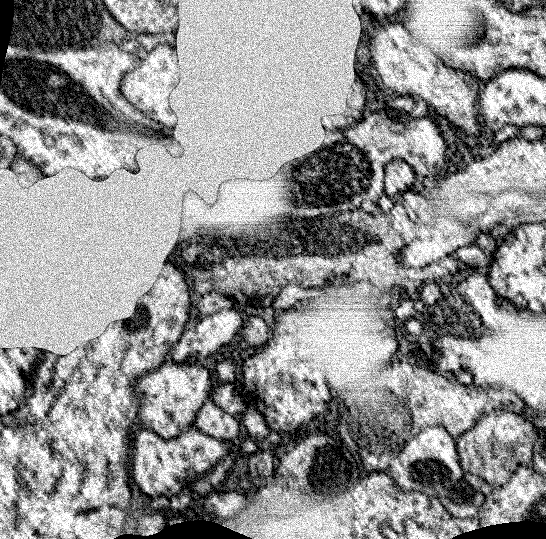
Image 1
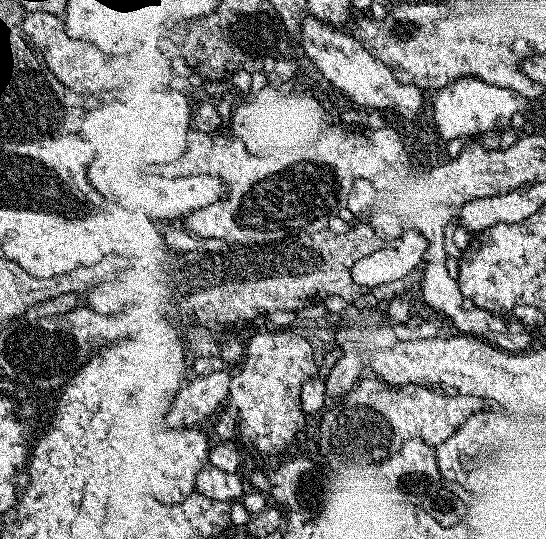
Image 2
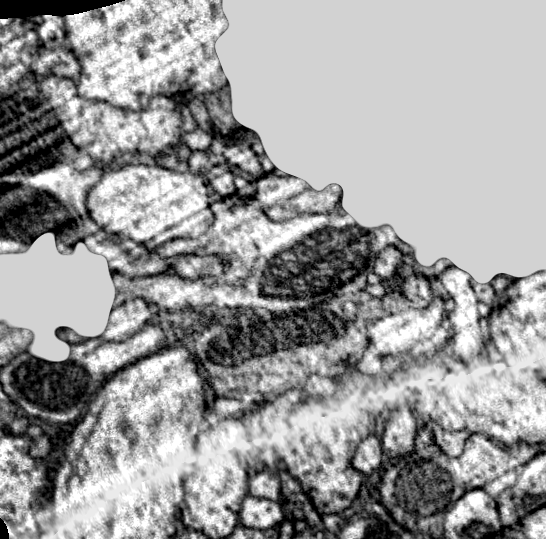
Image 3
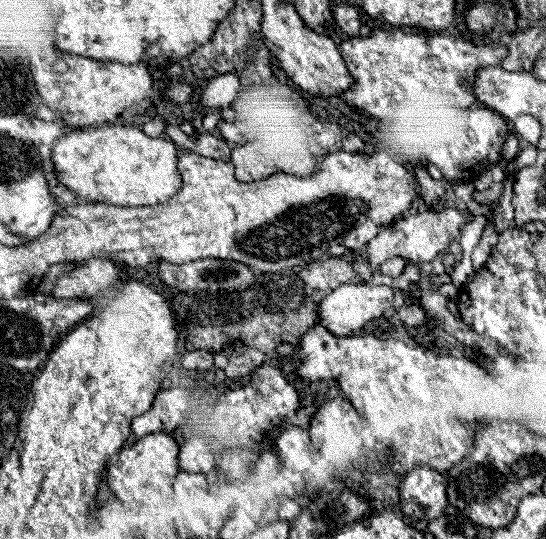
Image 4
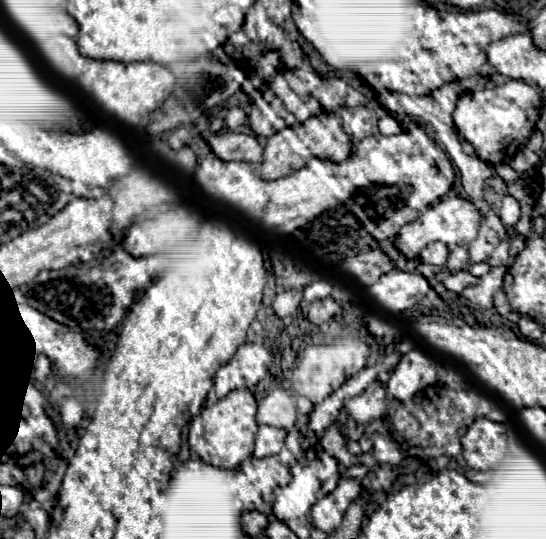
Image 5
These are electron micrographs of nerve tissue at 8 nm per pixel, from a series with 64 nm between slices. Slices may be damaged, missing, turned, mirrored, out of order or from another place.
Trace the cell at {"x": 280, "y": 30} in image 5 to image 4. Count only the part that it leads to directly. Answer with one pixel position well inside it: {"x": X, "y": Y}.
{"x": 236, "y": 48}

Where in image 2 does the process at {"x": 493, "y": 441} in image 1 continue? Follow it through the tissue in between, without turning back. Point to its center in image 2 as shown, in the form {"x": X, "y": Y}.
{"x": 487, "y": 444}

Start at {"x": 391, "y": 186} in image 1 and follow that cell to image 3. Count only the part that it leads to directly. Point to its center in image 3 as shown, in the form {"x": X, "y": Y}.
{"x": 388, "y": 261}

